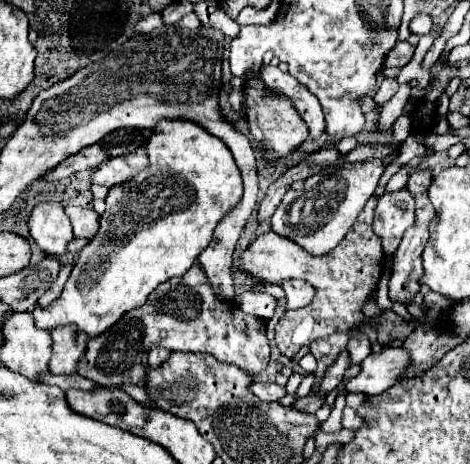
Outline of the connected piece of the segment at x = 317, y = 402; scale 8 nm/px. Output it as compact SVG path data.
M310 393L310 395L306 395L306 397L302 397L302 399L296 399L296 407L298 409L302 409L302 411L308 411L308 413L316 413L316 409L320 409L322 405L324 405L324 395L322 393Z

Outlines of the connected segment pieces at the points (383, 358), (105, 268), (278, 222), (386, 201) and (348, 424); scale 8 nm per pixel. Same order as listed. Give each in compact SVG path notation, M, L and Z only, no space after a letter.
M384 347L382 353L370 353L362 361L362 371L358 377L350 379L346 389L350 393L380 395L396 385L410 367L410 355L404 347Z
M160 121L152 129L146 151L150 165L142 169L134 179L120 185L112 185L106 197L106 209L100 215L98 235L80 249L74 261L72 275L68 277L62 295L46 309L34 309L34 321L38 327L50 331L58 325L78 325L88 337L98 337L112 325L116 325L128 311L142 307L148 295L166 279L180 277L192 267L194 259L208 247L212 231L234 203L242 197L242 177L230 149L222 139L208 133L204 127L190 121Z
M378 159L346 163L334 169L322 169L320 173L304 181L304 189L298 199L288 203L284 197L280 201L276 213L270 219L272 231L286 239L292 239L310 255L326 255L344 239L350 225L356 221L358 213L364 209L366 201L374 195L374 189L378 187L378 179L382 171L384 171L384 165Z
M404 188L394 193L384 193L374 209L374 233L382 239L386 259L396 253L404 231L414 223L414 199Z
M344 407L344 415L342 415L342 425L346 427L346 429L358 429L360 425L362 425L362 419L358 417L358 413L354 411L354 409L350 409L350 407Z

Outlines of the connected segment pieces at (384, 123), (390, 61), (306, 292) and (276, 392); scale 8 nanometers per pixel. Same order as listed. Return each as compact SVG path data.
M400 85L398 93L392 97L392 101L384 103L382 105L382 111L380 111L380 125L378 129L380 131L388 131L394 121L404 113L404 105L406 105L406 99L408 99L408 93L410 93L410 85Z
M396 43L384 57L384 67L404 67L406 63L410 63L414 55L414 47L410 43Z
M296 279L284 281L282 289L284 289L286 299L288 299L288 309L306 307L314 299L314 287L310 283L306 283L306 281L296 281Z
M252 383L252 391L262 401L278 401L286 395L286 387L280 387L276 383Z

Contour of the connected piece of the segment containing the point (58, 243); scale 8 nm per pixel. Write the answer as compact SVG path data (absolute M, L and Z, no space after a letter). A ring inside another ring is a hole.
M40 203L32 209L28 219L32 239L50 255L62 255L72 241L70 219L60 203Z

